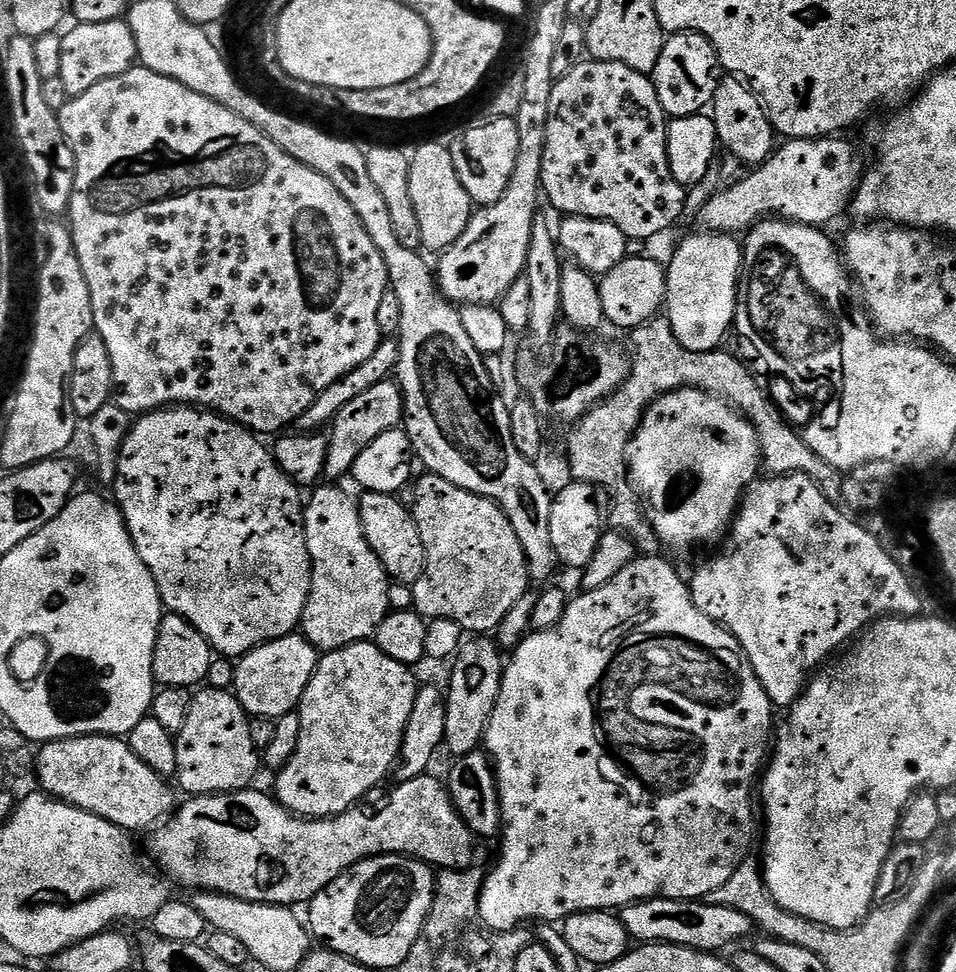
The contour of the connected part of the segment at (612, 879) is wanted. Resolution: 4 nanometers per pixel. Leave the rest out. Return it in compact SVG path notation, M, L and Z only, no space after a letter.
M637 555L636 559L631 560L606 586L598 586L598 590L590 590L589 592L581 591L579 595L580 597L577 600L576 597L569 599L566 614L562 614L558 624L541 632L529 631L522 643L511 653L512 660L510 656L504 670L504 677L500 683L500 693L496 699L496 705L491 718L488 719L488 728L484 732L482 744L496 769L496 785L500 795L502 835L499 837L499 840L501 839L500 861L497 862L496 868L491 869L489 867L487 869L484 885L480 891L480 913L482 914L482 922L486 922L486 926L490 926L496 932L510 932L519 929L521 926L527 925L524 924L527 920L563 922L568 917L573 916L575 912L619 910L628 904L636 904L639 900L655 900L657 898L662 900L704 900L711 892L718 890L718 886L726 886L726 878L730 878L730 874L734 874L737 866L749 855L748 847L752 844L752 827L755 824L757 827L758 824L757 817L756 820L752 817L752 796L754 800L754 789L757 787L758 777L761 775L762 765L765 763L766 753L770 748L768 735L772 732L774 705L772 699L766 694L762 682L758 682L758 678L754 674L754 670L750 666L740 643L728 633L727 628L715 624L706 614L702 614L702 610L698 610L698 606L694 606L692 594L685 577L683 580L676 573L675 566L667 564L660 556Z

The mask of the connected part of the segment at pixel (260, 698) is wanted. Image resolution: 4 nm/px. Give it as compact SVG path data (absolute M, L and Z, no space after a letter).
M293 634L271 640L239 657L234 695L249 717L279 718L300 707L300 699L318 663L317 649L303 635Z

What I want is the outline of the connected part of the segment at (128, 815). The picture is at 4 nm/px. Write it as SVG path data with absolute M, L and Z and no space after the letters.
M71 736L65 740L47 741L36 757L34 776L40 779L39 787L48 795L65 800L66 803L95 816L101 816L103 820L109 820L114 826L132 834L136 834L139 828L155 829L161 821L171 817L178 804L173 785L165 777L150 770L146 762L142 762L138 754L134 754L127 739L114 736Z

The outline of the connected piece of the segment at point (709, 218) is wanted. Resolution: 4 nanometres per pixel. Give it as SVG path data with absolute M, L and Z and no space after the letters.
M821 138L818 140L785 139L784 145L777 147L763 164L753 167L749 176L741 178L737 184L716 192L700 208L701 229L725 234L744 234L755 228L765 218L783 218L796 224L828 226L831 220L849 211L852 197L860 185L860 178L866 171L866 163L860 152L844 138Z

